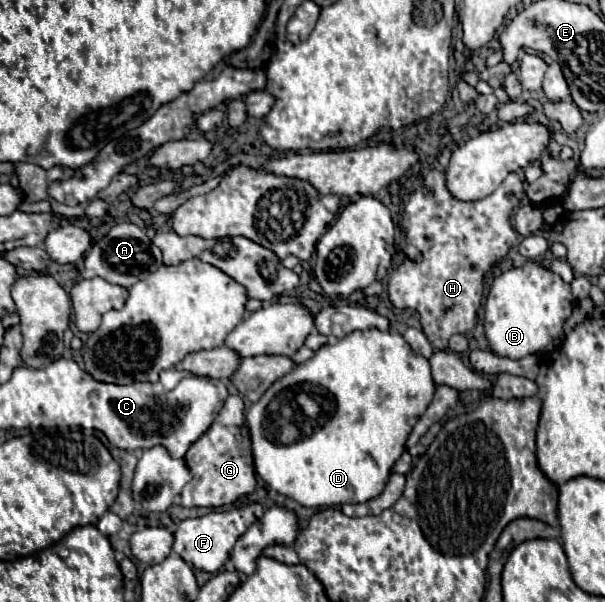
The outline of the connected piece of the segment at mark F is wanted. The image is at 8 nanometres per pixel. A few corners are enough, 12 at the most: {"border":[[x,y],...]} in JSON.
{"border":[[262,505],[186,519],[174,551],[216,573]]}

